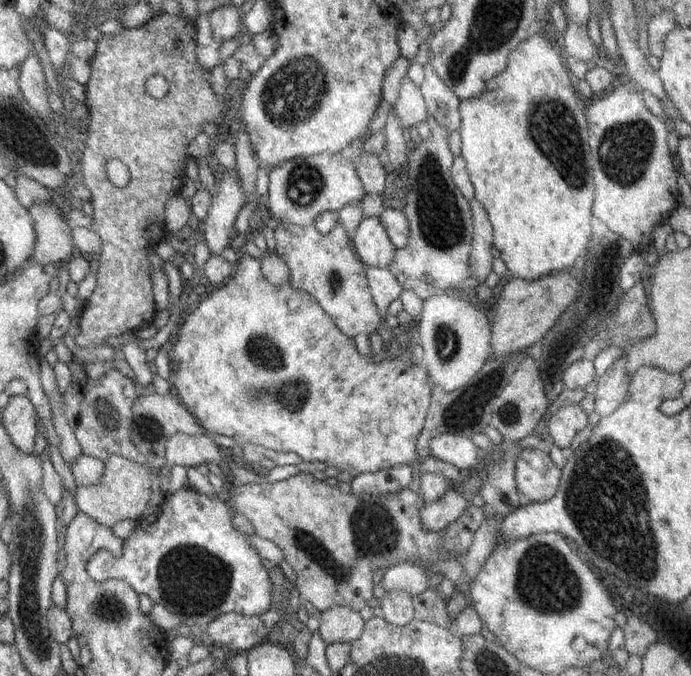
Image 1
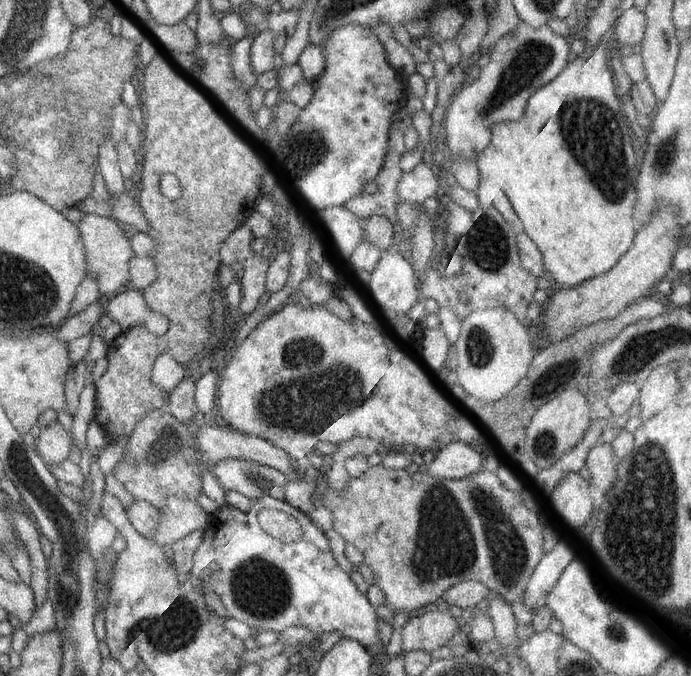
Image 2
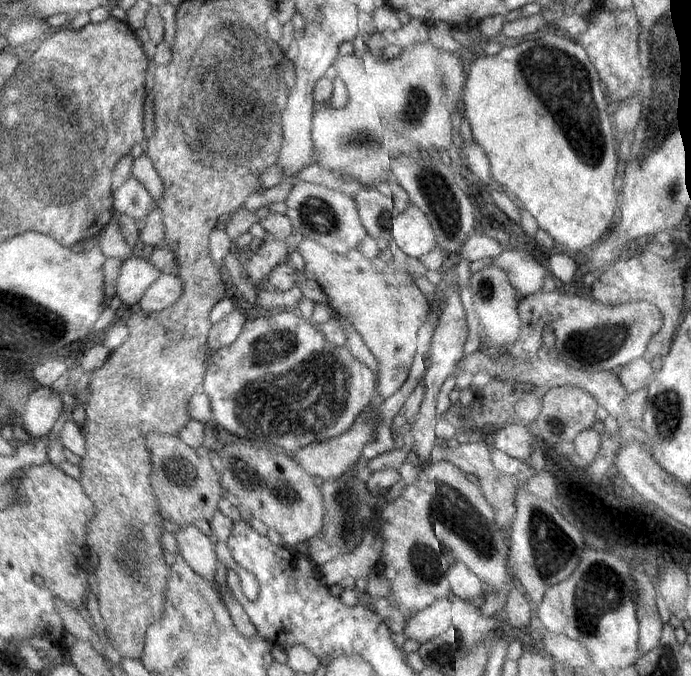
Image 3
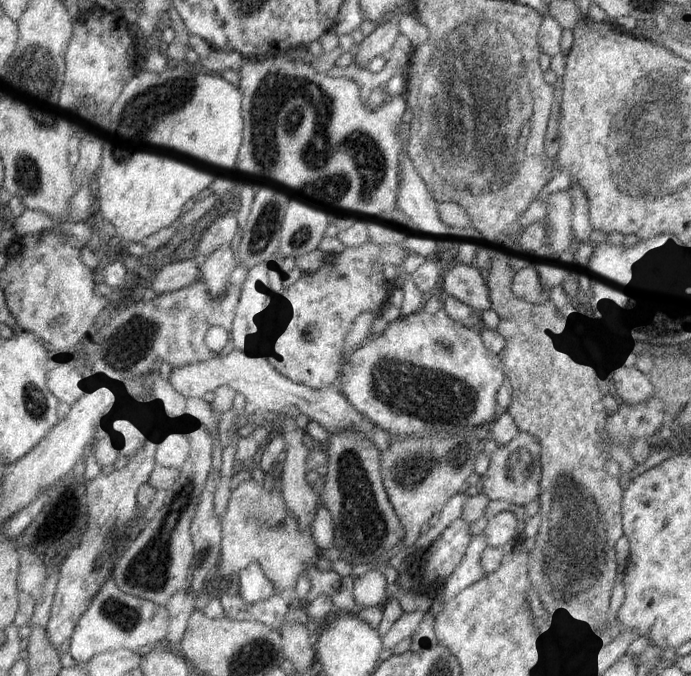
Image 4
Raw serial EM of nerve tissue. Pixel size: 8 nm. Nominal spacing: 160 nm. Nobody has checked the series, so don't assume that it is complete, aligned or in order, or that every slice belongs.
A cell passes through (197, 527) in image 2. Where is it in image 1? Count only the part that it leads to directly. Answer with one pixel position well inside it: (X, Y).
(127, 486)

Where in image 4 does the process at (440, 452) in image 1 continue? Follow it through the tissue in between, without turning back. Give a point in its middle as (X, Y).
(173, 449)

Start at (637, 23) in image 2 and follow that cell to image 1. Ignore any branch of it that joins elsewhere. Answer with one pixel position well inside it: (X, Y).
(577, 43)

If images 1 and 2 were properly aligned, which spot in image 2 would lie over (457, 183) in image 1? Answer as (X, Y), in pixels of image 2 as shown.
(498, 205)

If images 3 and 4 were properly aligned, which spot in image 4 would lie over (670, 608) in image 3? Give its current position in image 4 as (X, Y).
(37, 615)

